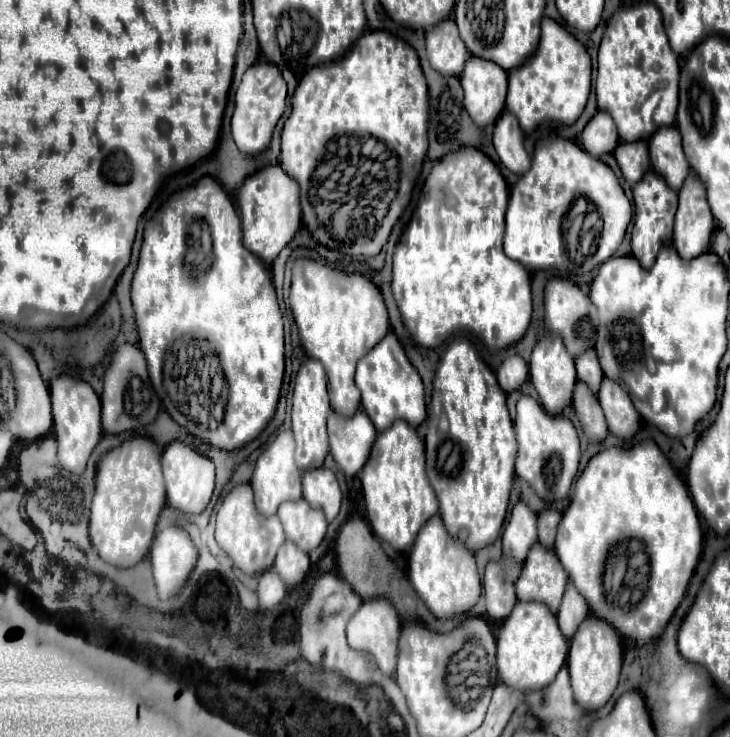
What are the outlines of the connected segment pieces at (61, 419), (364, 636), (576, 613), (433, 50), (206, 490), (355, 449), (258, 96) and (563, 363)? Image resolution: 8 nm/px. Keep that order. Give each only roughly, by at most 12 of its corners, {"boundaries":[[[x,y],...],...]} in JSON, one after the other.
{"boundaries":[[[68,375],[50,383],[58,461],[82,475],[102,437],[100,399]],[[368,599],[348,621],[348,645],[394,675],[400,619]],[[568,583],[558,611],[566,639],[590,615],[584,597]],[[452,19],[426,33],[432,69],[458,77],[470,57]],[[180,441],[162,453],[166,499],[192,515],[214,491],[214,463]],[[364,411],[330,413],[330,453],[354,477],[368,461],[376,429]],[[274,63],[252,65],[236,91],[232,137],[244,155],[268,149],[286,111]],[[544,335],[530,381],[550,415],[572,403],[574,359],[560,337]]]}

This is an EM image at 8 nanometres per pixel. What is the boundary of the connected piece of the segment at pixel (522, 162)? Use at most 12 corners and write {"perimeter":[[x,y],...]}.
{"perimeter":[[504,111],[494,147],[506,169],[524,175],[530,157],[518,119]]}

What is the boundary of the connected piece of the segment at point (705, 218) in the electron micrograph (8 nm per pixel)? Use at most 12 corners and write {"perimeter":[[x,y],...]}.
{"perimeter":[[688,175],[678,191],[674,247],[688,261],[710,247],[706,189]]}

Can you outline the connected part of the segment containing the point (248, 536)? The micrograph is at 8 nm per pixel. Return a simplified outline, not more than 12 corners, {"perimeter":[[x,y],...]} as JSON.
{"perimeter":[[250,485],[216,515],[216,541],[246,575],[272,567],[284,531]]}

